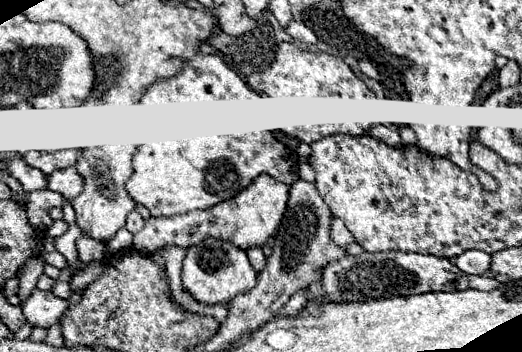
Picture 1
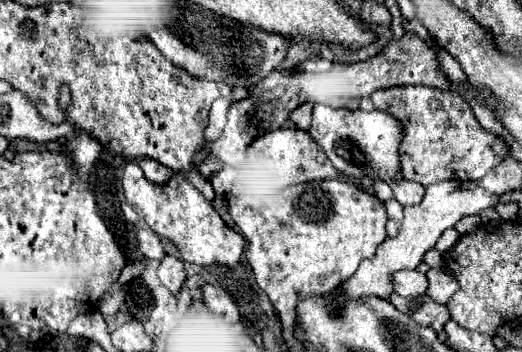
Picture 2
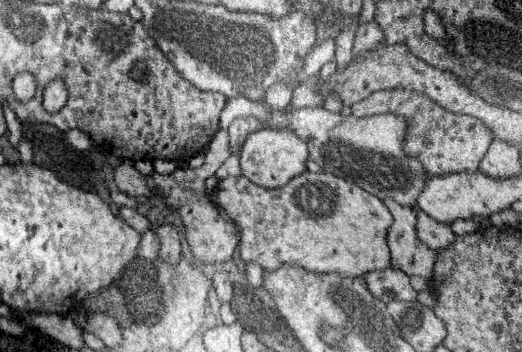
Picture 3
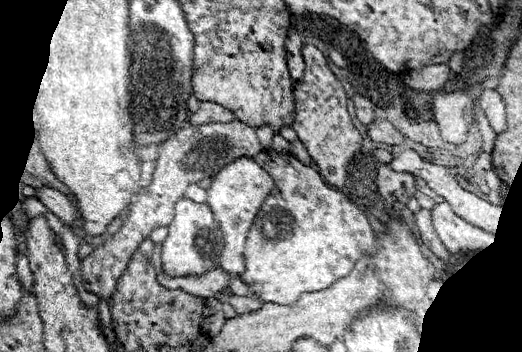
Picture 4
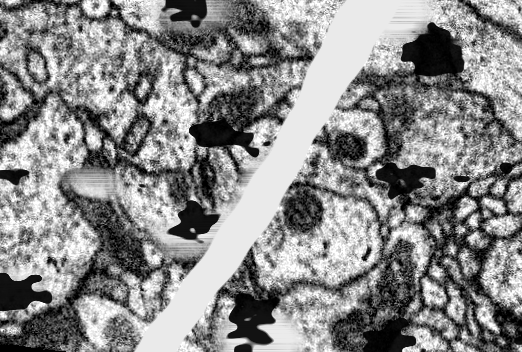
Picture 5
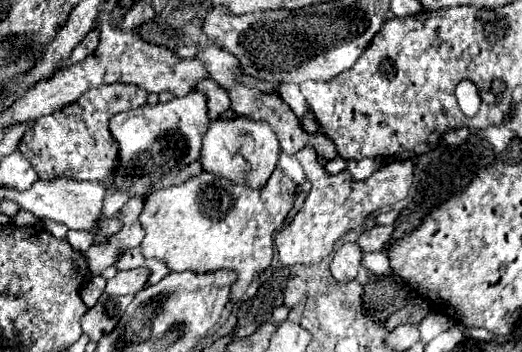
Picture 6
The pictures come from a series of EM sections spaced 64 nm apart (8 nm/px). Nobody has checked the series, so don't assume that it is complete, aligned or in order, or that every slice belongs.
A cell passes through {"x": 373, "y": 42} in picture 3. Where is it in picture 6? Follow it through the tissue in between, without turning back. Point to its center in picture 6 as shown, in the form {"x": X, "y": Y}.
{"x": 139, "y": 15}

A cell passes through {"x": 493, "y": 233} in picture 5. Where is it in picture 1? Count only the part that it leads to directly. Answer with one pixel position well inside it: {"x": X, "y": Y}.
{"x": 27, "y": 276}

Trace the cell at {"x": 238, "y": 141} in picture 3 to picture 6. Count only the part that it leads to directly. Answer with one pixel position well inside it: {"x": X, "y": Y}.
{"x": 252, "y": 103}

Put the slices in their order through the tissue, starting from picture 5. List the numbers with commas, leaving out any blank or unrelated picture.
5, 1, 4, 2, 6, 3

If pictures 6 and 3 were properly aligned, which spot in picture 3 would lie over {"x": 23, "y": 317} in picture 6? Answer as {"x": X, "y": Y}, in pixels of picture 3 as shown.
{"x": 509, "y": 321}

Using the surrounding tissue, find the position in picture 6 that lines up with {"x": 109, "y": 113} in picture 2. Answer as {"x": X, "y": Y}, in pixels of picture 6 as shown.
{"x": 421, "y": 112}

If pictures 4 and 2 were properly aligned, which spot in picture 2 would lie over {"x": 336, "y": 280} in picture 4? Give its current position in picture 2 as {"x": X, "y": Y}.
{"x": 339, "y": 283}

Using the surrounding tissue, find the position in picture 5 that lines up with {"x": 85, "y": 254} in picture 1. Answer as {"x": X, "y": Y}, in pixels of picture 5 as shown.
{"x": 451, "y": 214}

